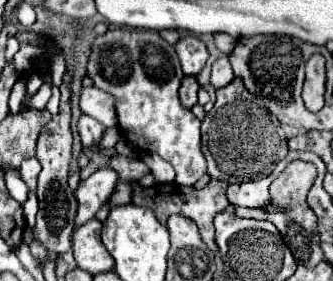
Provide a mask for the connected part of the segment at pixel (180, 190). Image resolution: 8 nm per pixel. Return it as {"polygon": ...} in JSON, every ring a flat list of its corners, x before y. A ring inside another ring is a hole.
{"polygon":[[211,180,203,190,197,190,197,188,193,188,193,186,177,186,175,182,171,182,171,184,155,184,155,186,151,186,151,188,143,188,139,182,131,182,129,186,133,188,133,196,131,196,131,198,133,198,133,200,131,200,133,204,151,208,151,210,157,214,157,220,159,220,161,224,165,224,167,216,171,216,171,214,183,214,183,216,191,218,191,220,199,226,199,232,201,232,201,238,205,240,205,244,215,250,213,218,215,218,219,212,223,212,223,210,229,208,229,200,227,200,227,196,225,196,227,182]]}

